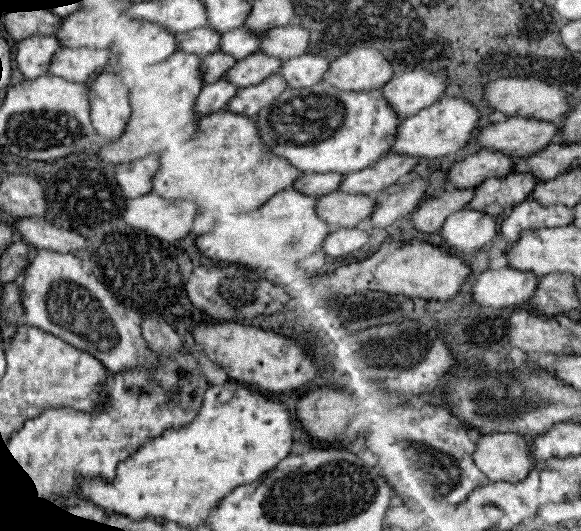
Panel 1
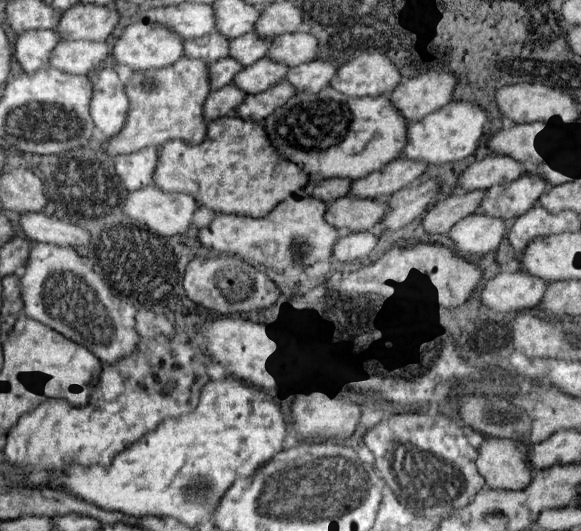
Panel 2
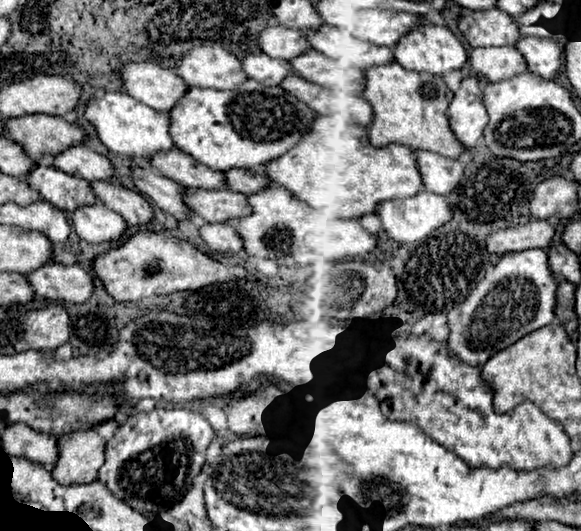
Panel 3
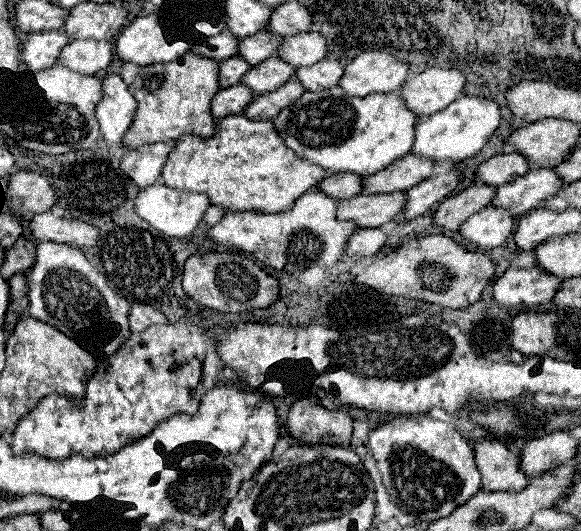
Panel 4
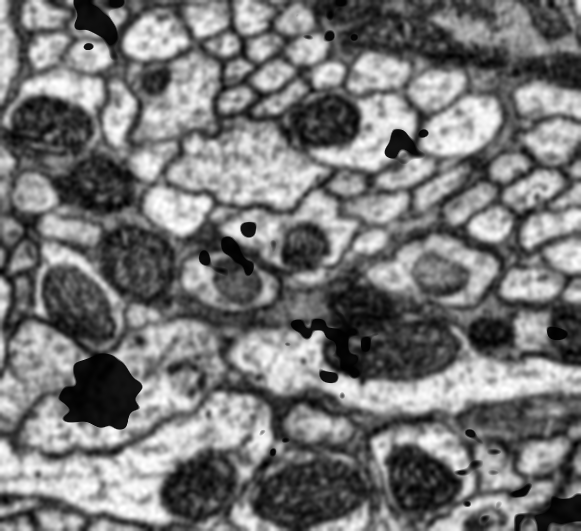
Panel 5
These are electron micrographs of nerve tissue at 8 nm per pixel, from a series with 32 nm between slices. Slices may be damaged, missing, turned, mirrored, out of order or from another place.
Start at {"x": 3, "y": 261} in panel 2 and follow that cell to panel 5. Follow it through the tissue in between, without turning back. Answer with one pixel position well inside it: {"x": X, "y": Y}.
{"x": 23, "y": 257}

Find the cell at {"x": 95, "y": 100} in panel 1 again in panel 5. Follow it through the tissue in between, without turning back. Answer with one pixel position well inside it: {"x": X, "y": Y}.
{"x": 118, "y": 116}

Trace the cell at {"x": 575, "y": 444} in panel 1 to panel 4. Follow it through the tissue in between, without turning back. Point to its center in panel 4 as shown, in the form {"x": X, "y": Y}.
{"x": 539, "y": 455}

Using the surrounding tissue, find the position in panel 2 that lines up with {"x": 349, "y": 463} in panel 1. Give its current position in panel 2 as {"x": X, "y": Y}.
{"x": 345, "y": 457}

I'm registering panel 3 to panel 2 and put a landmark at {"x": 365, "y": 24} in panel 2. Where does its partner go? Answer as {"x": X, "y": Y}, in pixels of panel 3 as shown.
{"x": 216, "y": 17}

